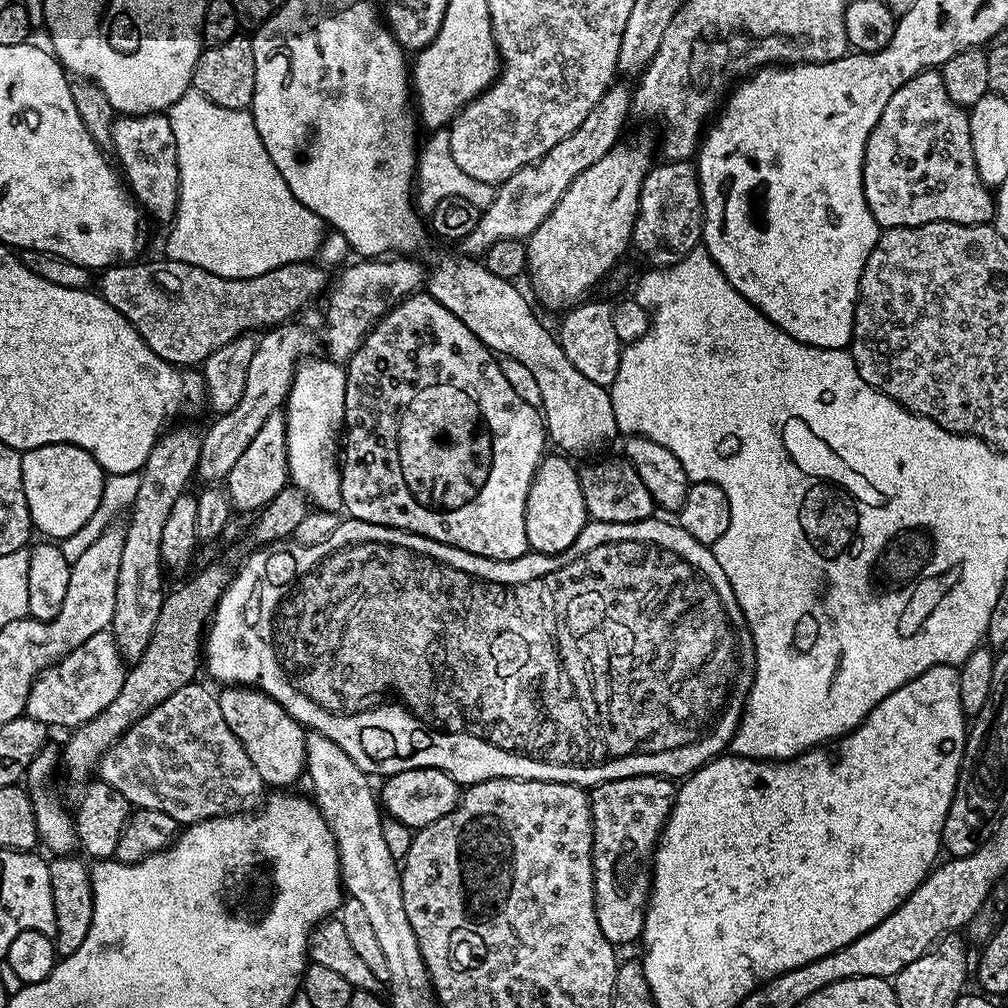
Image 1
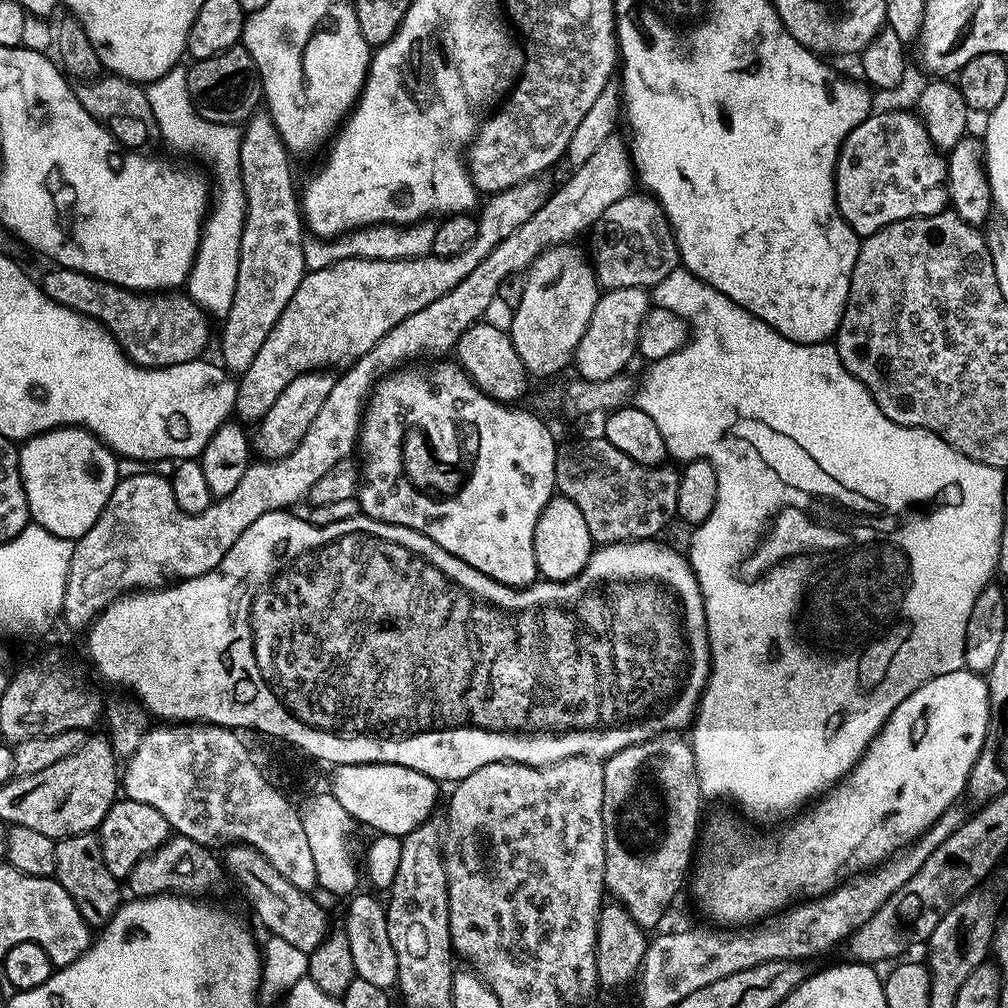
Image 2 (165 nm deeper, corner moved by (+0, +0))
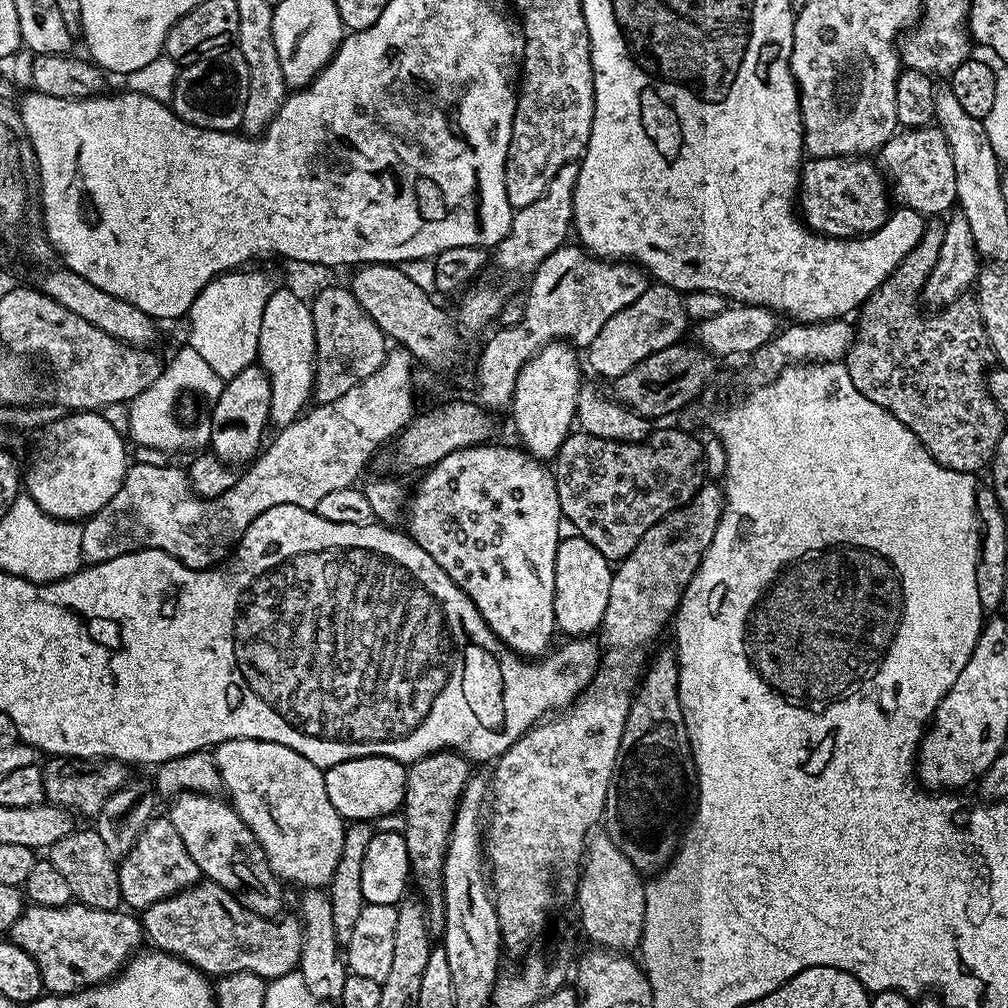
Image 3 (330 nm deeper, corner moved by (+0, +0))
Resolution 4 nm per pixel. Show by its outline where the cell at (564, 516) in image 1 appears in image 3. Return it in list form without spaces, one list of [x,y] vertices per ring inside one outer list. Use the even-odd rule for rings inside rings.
[[[579,534],[565,535],[554,558],[554,614],[556,627],[570,638],[584,638],[604,623],[606,602],[610,602],[613,565],[586,538]]]

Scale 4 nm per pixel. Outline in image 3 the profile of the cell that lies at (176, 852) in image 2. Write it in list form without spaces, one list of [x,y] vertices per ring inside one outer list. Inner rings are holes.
[[[211,882],[195,884],[193,888],[185,888],[183,892],[176,892],[170,898],[154,902],[154,906],[143,909],[142,932],[147,939],[148,936],[152,939],[153,949],[178,956],[209,977],[219,978],[235,972],[250,972],[258,974],[266,982],[299,969],[304,941],[303,927],[295,915],[284,914],[276,919],[254,914],[238,903],[235,896],[231,896],[225,888]]]

